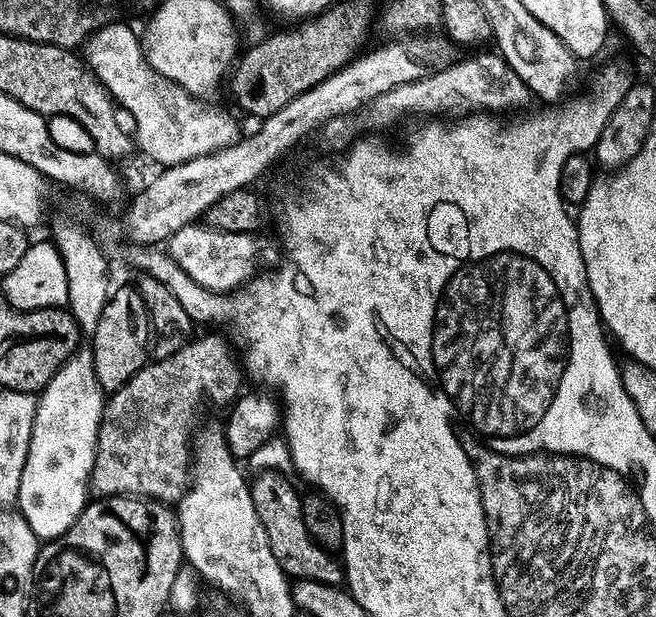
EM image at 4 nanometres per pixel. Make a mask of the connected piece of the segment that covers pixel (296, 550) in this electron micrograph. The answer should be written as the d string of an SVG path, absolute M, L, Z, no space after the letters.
M263 471L256 476L251 490L258 518L264 526L274 557L285 573L294 580L316 581L339 587L346 580L343 565L318 545L312 544L310 529L305 525L303 499L279 471Z

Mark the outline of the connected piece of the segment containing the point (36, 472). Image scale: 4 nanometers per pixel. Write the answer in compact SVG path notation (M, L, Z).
M80 348L63 365L54 381L41 393L30 444L30 452L22 474L17 507L28 524L70 524L75 526L78 518L90 502L90 478L97 454L99 430L106 407L106 394L102 391L95 370L92 349Z

